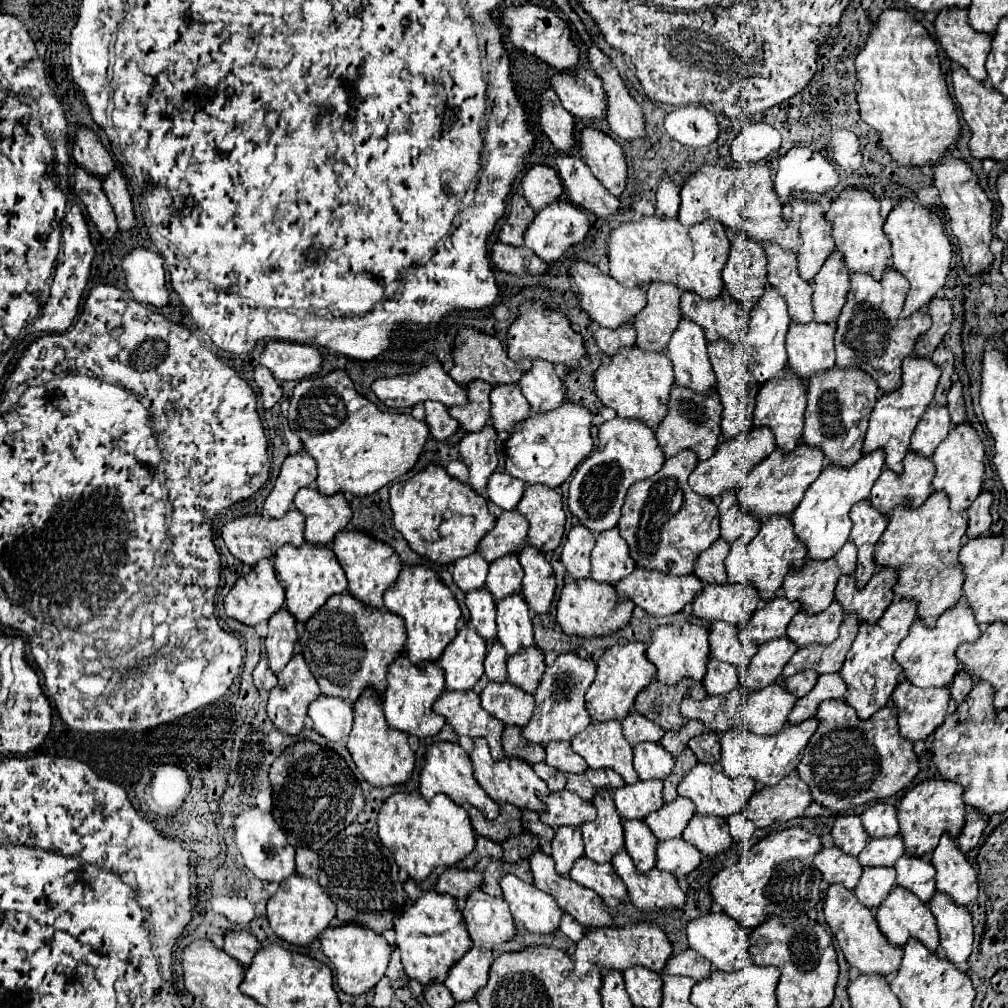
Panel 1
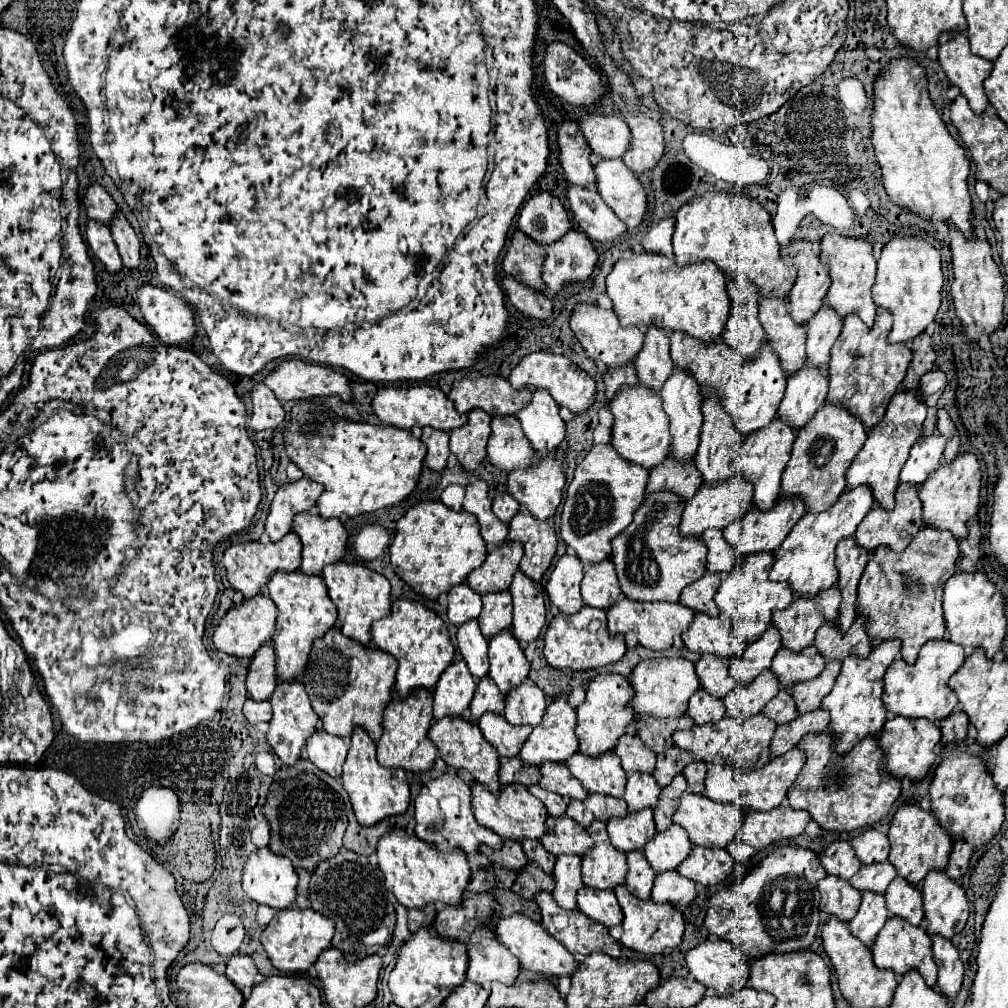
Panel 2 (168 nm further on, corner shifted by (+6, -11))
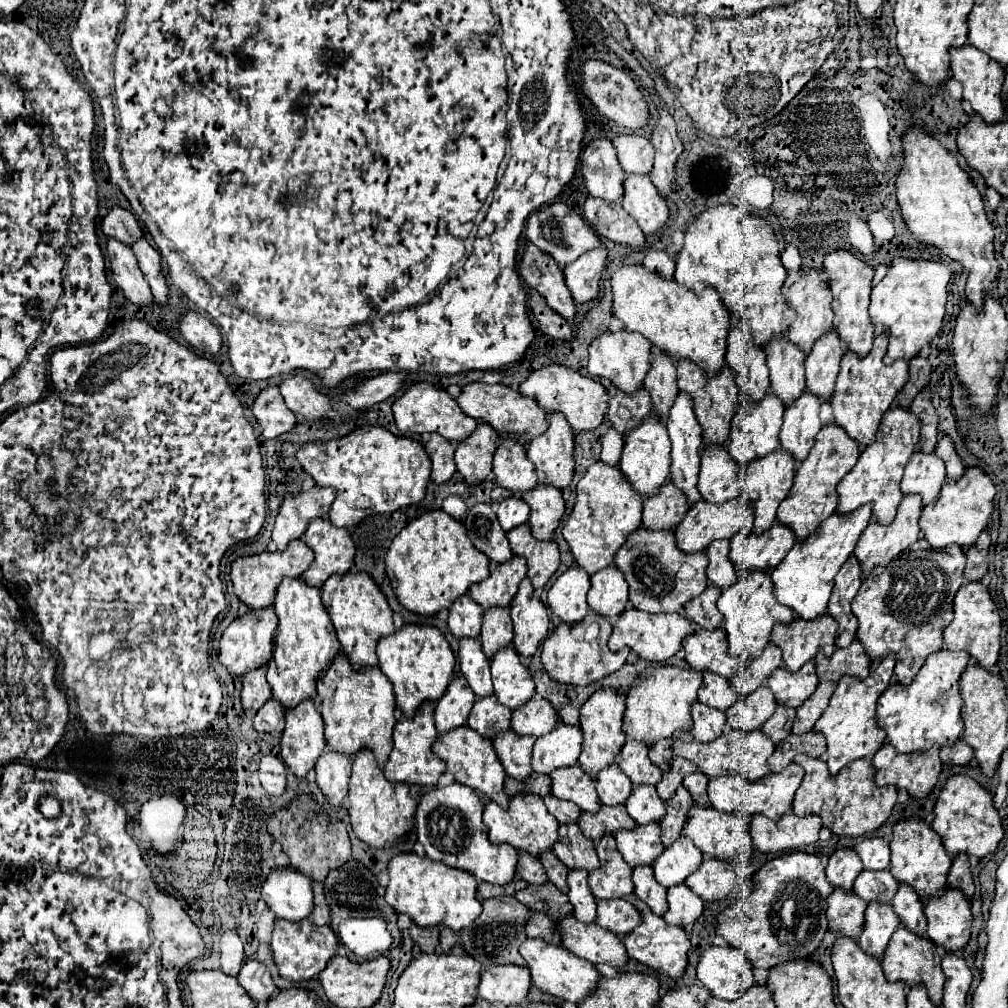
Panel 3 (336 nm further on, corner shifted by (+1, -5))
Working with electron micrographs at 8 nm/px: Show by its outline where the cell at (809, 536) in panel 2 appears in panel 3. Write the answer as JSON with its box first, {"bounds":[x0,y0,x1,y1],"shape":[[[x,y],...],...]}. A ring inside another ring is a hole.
{"bounds":[771,505,871,621],"shape":[[[863,505],[851,515],[833,513],[829,521],[823,521],[817,531],[809,535],[809,539],[795,543],[783,563],[771,571],[773,593],[781,605],[791,607],[797,617],[811,621],[827,613],[827,603],[833,589],[833,577],[839,573],[841,565],[853,555],[853,549],[859,541],[859,535],[869,525],[871,505]]]}

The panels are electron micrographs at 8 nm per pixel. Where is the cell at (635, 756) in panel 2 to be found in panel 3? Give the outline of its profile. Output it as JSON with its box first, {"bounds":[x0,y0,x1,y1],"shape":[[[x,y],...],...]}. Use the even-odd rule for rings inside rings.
{"bounds":[617,739,663,787],"shape":[[[627,739],[621,753],[619,753],[617,765],[631,779],[631,783],[635,787],[637,785],[657,785],[663,775],[661,769],[649,761],[647,747],[641,741]]]}

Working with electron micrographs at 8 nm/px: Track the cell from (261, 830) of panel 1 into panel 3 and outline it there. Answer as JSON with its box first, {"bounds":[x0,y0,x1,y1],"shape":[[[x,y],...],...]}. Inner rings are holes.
{"bounds":[261,869,315,921],"shape":[[[273,869],[261,889],[261,895],[275,917],[287,921],[303,921],[315,907],[311,879],[301,877],[295,869]]]}

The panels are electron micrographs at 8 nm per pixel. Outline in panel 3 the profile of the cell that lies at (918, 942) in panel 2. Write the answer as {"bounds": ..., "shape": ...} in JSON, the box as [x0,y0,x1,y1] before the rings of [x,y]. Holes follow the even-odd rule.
{"bounds":[881,925,945,1005],"shape":[[[903,925],[893,933],[891,941],[889,941],[889,947],[887,951],[883,953],[883,959],[881,959],[881,967],[883,967],[883,973],[885,977],[895,983],[895,981],[903,981],[907,983],[909,987],[913,985],[923,985],[927,989],[927,995],[931,999],[933,1005],[941,1005],[941,999],[943,999],[943,983],[945,983],[945,977],[943,977],[943,971],[941,971],[941,955],[935,947],[933,941],[927,941],[923,937],[917,937],[913,935],[909,929],[905,929]]]}

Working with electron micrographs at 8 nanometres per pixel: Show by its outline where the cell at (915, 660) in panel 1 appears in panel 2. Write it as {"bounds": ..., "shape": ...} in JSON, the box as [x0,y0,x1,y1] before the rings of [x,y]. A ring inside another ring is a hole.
{"bounds":[882,639,966,721],"shape":[[[936,639],[936,641],[924,643],[914,665],[908,665],[902,659],[896,659],[884,675],[882,701],[886,705],[886,711],[890,715],[902,715],[912,719],[918,719],[918,717],[926,717],[930,721],[944,719],[958,705],[956,695],[952,695],[952,689],[948,687],[948,679],[960,669],[964,659],[966,659],[964,647],[948,639]]]}

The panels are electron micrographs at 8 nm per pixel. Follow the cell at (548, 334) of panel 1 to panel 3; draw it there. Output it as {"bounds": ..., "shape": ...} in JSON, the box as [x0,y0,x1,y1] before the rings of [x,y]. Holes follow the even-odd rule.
{"bounds":[519,365,609,431],"shape":[[[549,365],[549,367],[543,367],[531,373],[531,377],[525,383],[521,383],[519,391],[527,397],[533,397],[537,405],[545,411],[545,415],[563,413],[571,429],[575,431],[597,429],[603,423],[603,417],[609,407],[609,393],[601,383],[597,383],[591,377],[583,377],[577,371],[563,367],[563,365]]]}

